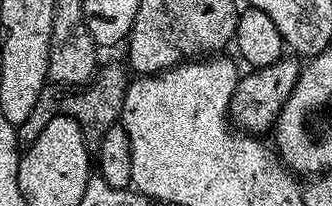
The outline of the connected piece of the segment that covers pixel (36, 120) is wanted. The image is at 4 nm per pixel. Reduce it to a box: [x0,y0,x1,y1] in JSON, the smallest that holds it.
[16,65,130,147]

